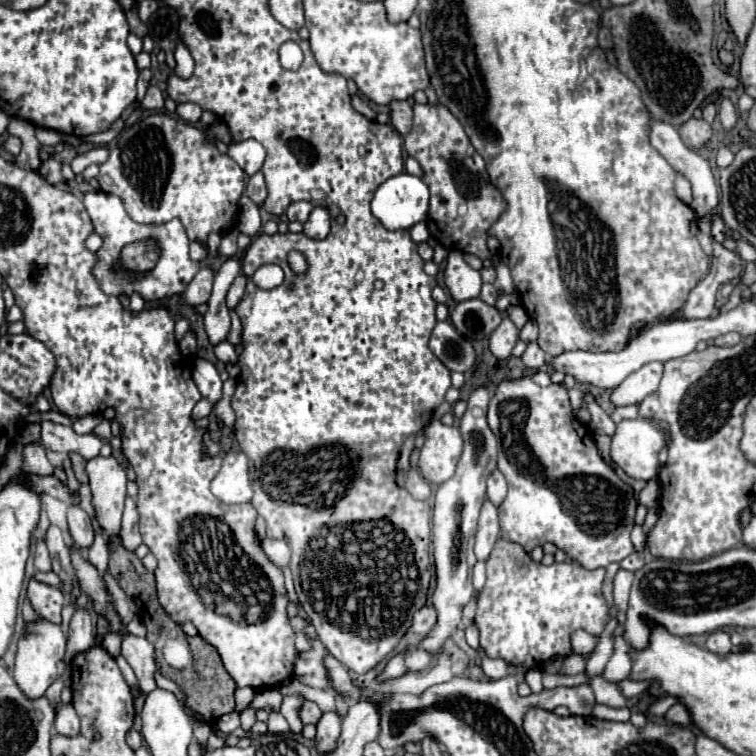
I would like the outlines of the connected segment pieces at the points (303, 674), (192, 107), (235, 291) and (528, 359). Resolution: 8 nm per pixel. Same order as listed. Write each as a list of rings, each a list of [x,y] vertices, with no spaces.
[[[311,639],[313,649],[309,653],[301,653],[297,667],[295,667],[295,677],[309,687],[315,689],[329,689],[331,681],[327,677],[323,657],[325,657],[325,647],[319,643],[319,639]]]
[[[179,103],[175,113],[177,113],[183,121],[187,121],[187,123],[197,123],[199,117],[201,117],[201,113],[203,113],[203,109],[201,109],[197,103]]]
[[[235,279],[235,281],[231,283],[231,287],[229,287],[229,291],[227,291],[227,307],[229,307],[229,309],[233,309],[233,307],[241,301],[241,295],[243,295],[243,291],[245,291],[245,283],[247,283],[247,279]]]
[[[535,341],[527,345],[527,349],[525,349],[525,353],[523,353],[521,359],[531,369],[539,369],[539,367],[543,367],[547,363],[547,355],[543,353],[543,349]]]

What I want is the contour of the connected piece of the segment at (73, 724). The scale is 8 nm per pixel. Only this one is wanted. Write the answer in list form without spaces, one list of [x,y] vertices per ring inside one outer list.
[[[59,703],[57,711],[55,711],[55,731],[61,733],[61,735],[67,735],[67,737],[77,735],[79,717],[77,717],[77,713],[75,713],[71,703],[67,703],[67,705]]]

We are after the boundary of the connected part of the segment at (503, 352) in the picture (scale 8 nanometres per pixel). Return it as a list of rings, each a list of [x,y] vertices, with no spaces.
[[[503,317],[499,327],[489,337],[489,349],[497,359],[507,359],[517,339],[519,339],[519,329],[513,325],[509,317]]]

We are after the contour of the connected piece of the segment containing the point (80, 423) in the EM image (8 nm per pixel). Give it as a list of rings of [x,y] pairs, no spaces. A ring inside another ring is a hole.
[[[87,415],[87,417],[79,417],[73,423],[73,431],[75,433],[93,433],[93,429],[101,423],[101,417],[97,415]]]

